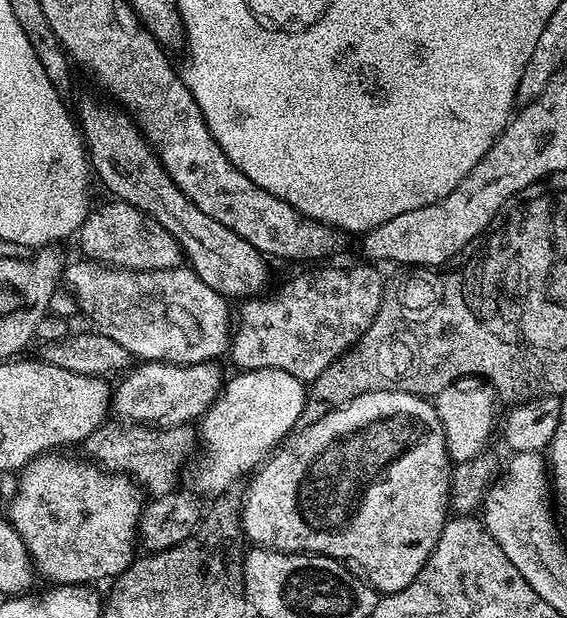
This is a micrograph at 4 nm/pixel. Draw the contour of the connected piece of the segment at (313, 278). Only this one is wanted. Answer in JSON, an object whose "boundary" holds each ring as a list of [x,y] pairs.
{"boundary":[[[362,262],[366,264],[358,264],[355,268],[322,268],[326,266],[318,266],[315,272],[302,272],[299,276],[294,276],[279,292],[274,292],[271,296],[267,294],[259,294],[243,299],[242,304],[236,308],[236,323],[232,328],[232,339],[228,349],[229,359],[234,359],[235,369],[251,372],[252,370],[260,370],[261,368],[271,368],[272,370],[284,370],[288,374],[292,374],[297,380],[309,382],[315,380],[321,372],[323,372],[333,360],[341,356],[343,352],[356,344],[368,330],[368,326],[372,326],[372,322],[376,318],[376,314],[380,310],[380,302],[382,301],[382,290],[384,287],[384,276],[377,272],[375,265],[370,262]]]}

